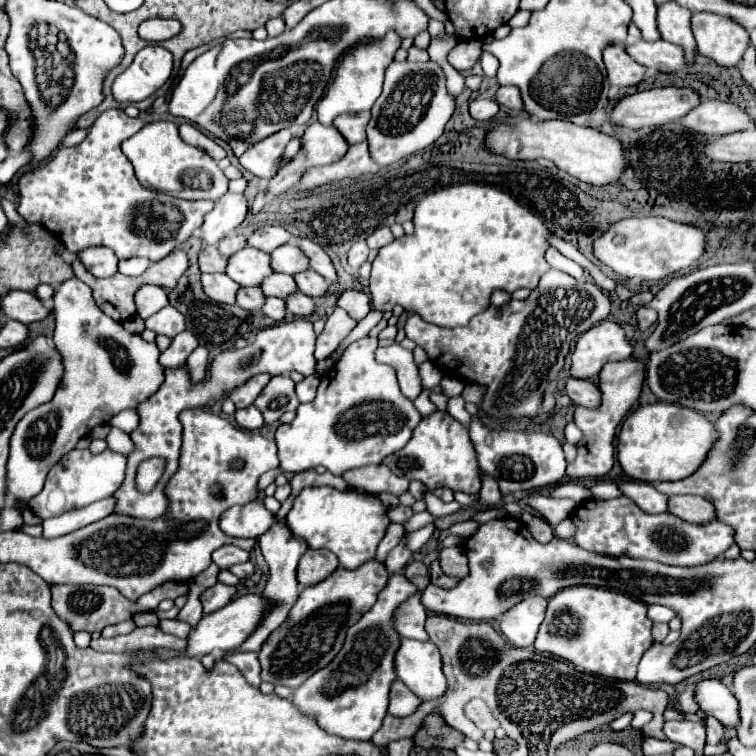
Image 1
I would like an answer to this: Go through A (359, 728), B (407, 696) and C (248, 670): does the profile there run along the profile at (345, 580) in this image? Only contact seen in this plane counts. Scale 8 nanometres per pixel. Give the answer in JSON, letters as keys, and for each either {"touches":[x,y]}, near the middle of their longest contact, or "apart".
{"A":{"touches":[345,636]},"B":"apart","C":{"touches":[260,667]}}

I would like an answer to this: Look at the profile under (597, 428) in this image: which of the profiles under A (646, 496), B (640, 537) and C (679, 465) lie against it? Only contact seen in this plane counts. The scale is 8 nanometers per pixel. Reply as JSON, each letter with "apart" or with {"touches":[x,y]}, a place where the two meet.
{"A":"apart","B":"apart","C":{"touches":[625,418]}}

